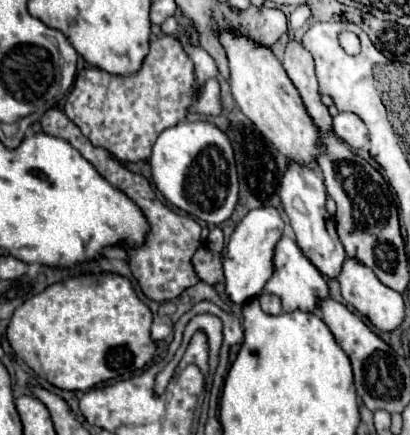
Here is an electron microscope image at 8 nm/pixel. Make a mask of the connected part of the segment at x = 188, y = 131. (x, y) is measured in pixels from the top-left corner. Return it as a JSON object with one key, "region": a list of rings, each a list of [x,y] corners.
{"region":[[[184,120],[166,128],[158,136],[149,160],[156,188],[176,208],[216,226],[232,216],[238,200],[234,148],[226,132],[222,132],[216,124],[204,120]]]}

